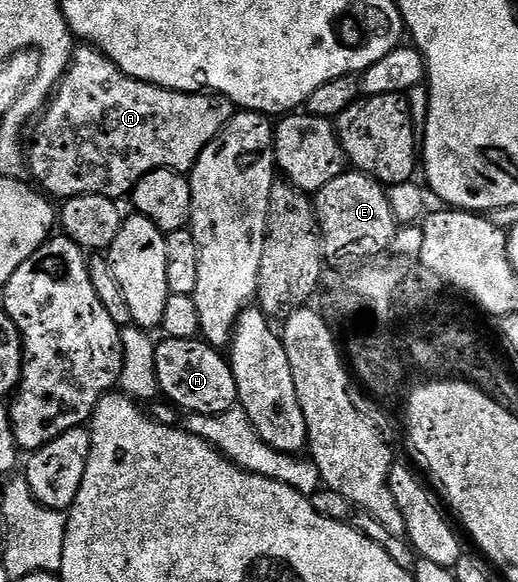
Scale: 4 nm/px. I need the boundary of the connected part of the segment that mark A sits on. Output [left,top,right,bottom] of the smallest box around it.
[28,45,236,201]

